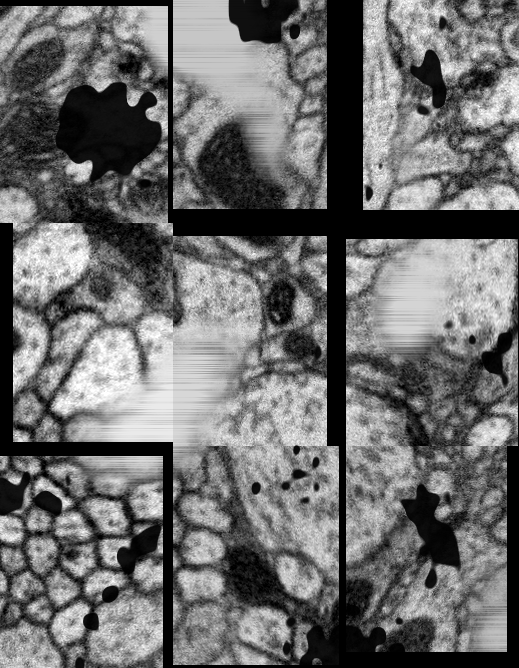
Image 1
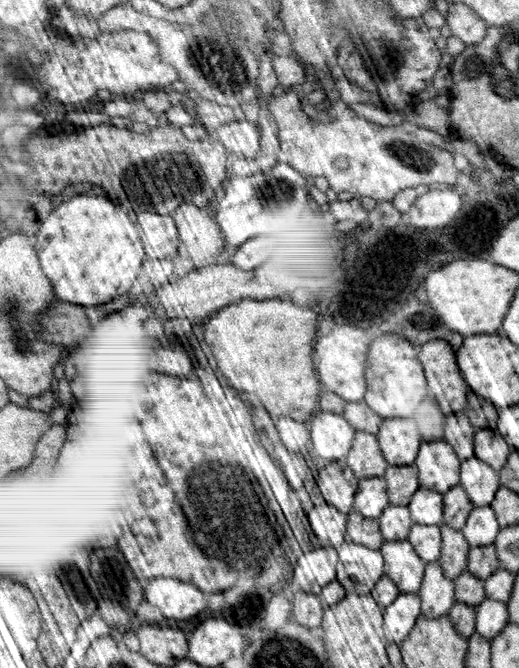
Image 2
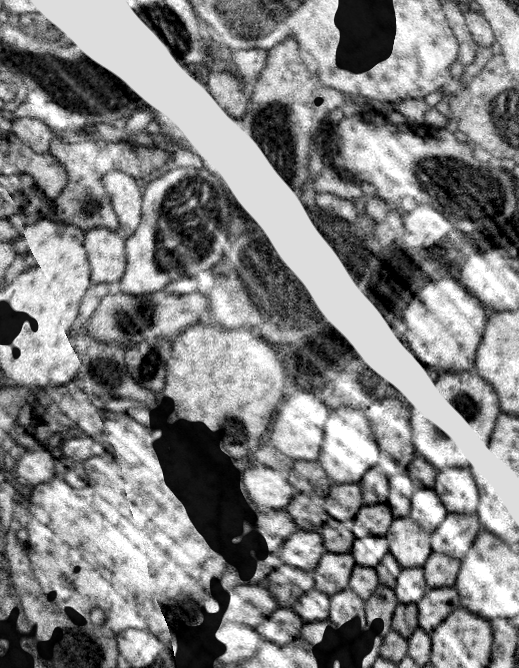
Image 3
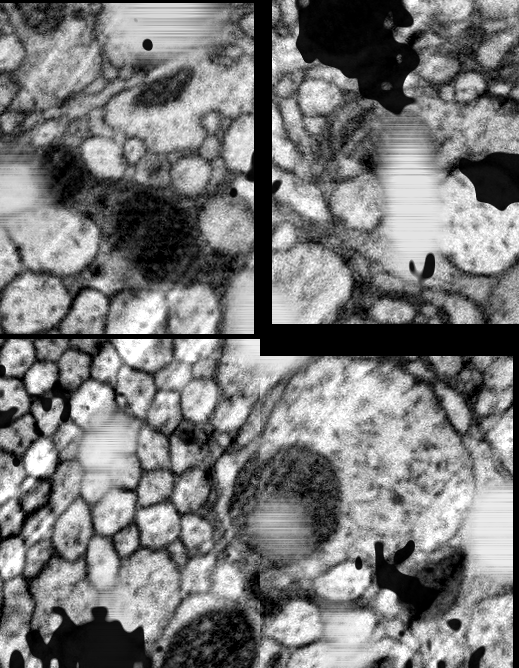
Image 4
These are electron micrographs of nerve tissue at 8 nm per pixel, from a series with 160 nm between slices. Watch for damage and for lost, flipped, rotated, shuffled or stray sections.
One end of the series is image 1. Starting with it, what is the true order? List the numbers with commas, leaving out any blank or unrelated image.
1, 3, 2, 4

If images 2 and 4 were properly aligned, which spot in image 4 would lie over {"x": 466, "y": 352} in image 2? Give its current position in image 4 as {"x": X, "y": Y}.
{"x": 58, "y": 298}

